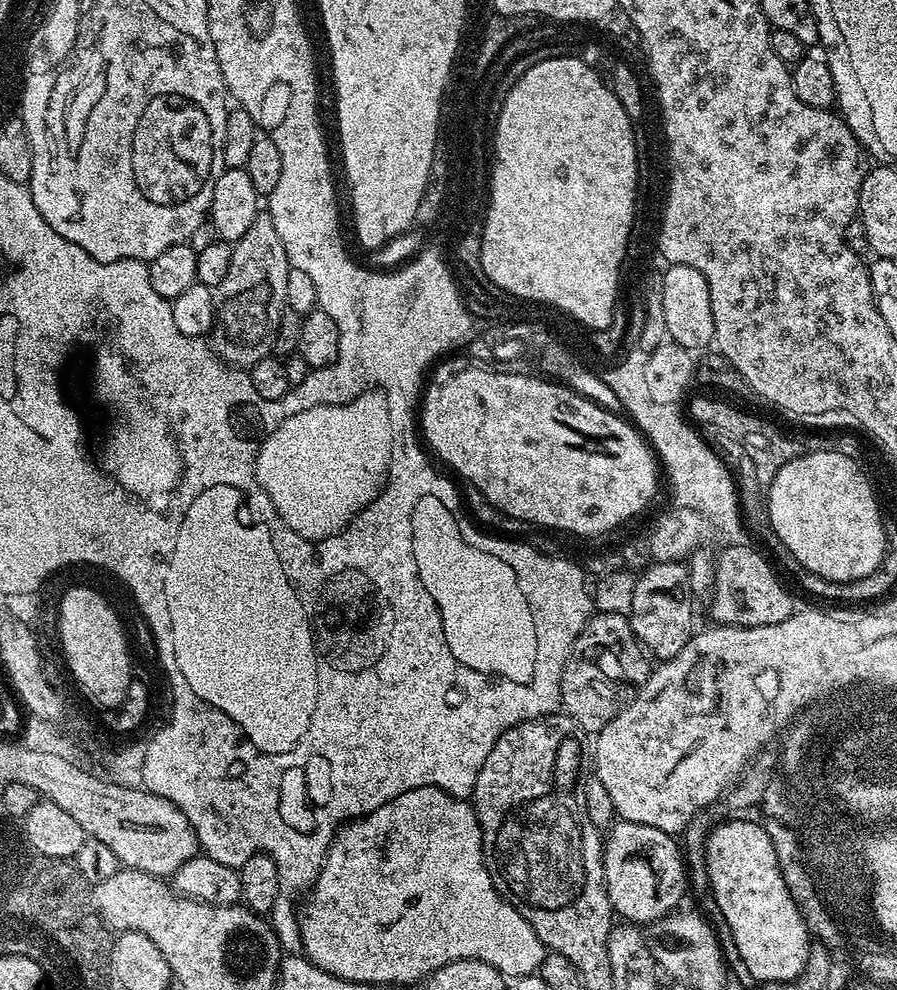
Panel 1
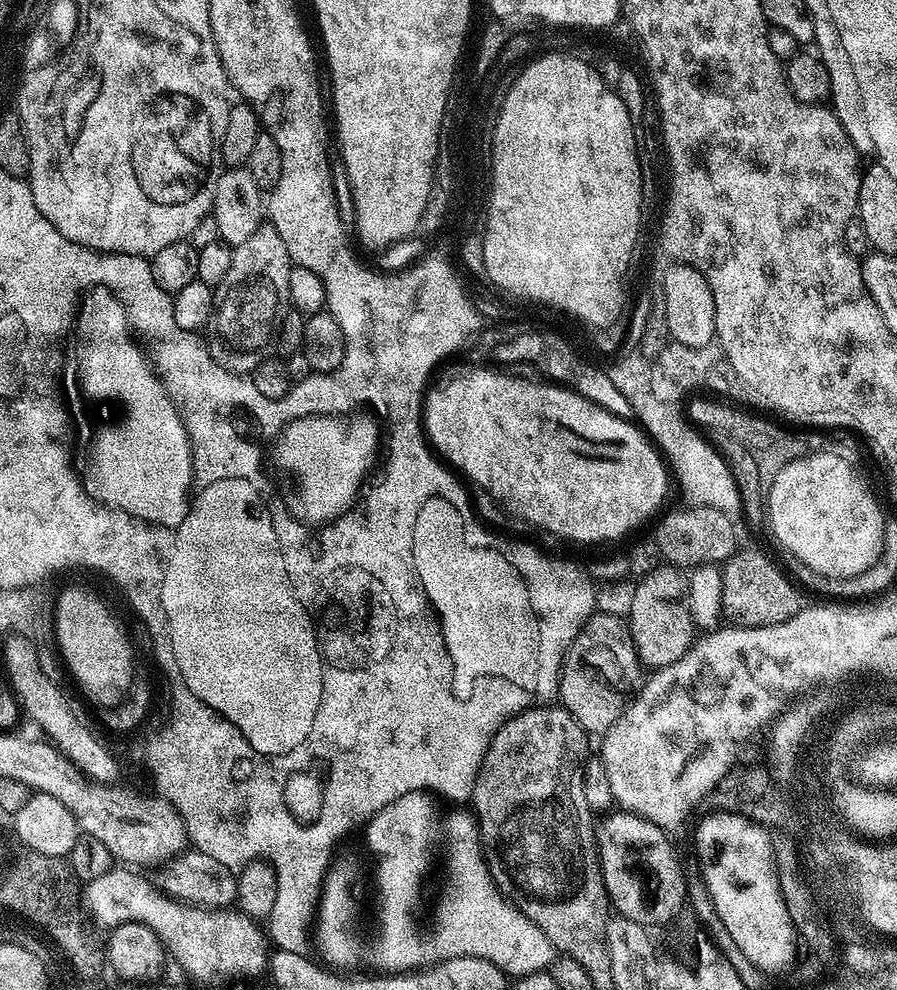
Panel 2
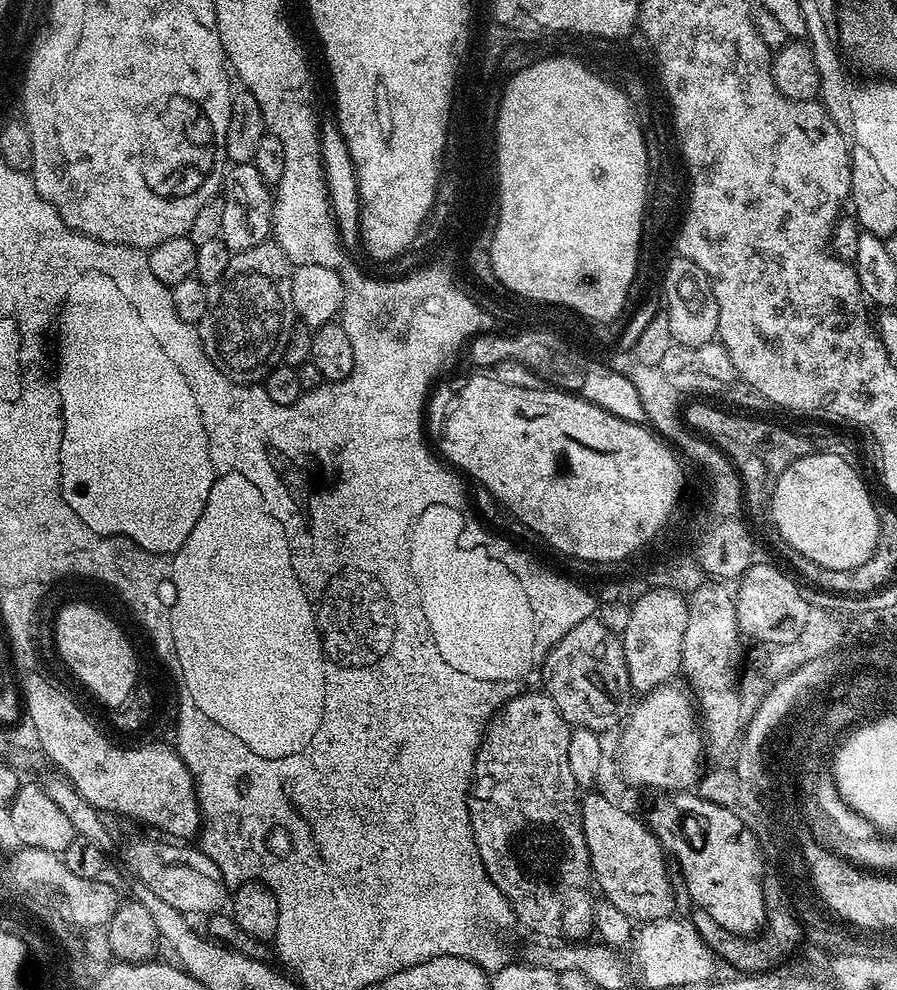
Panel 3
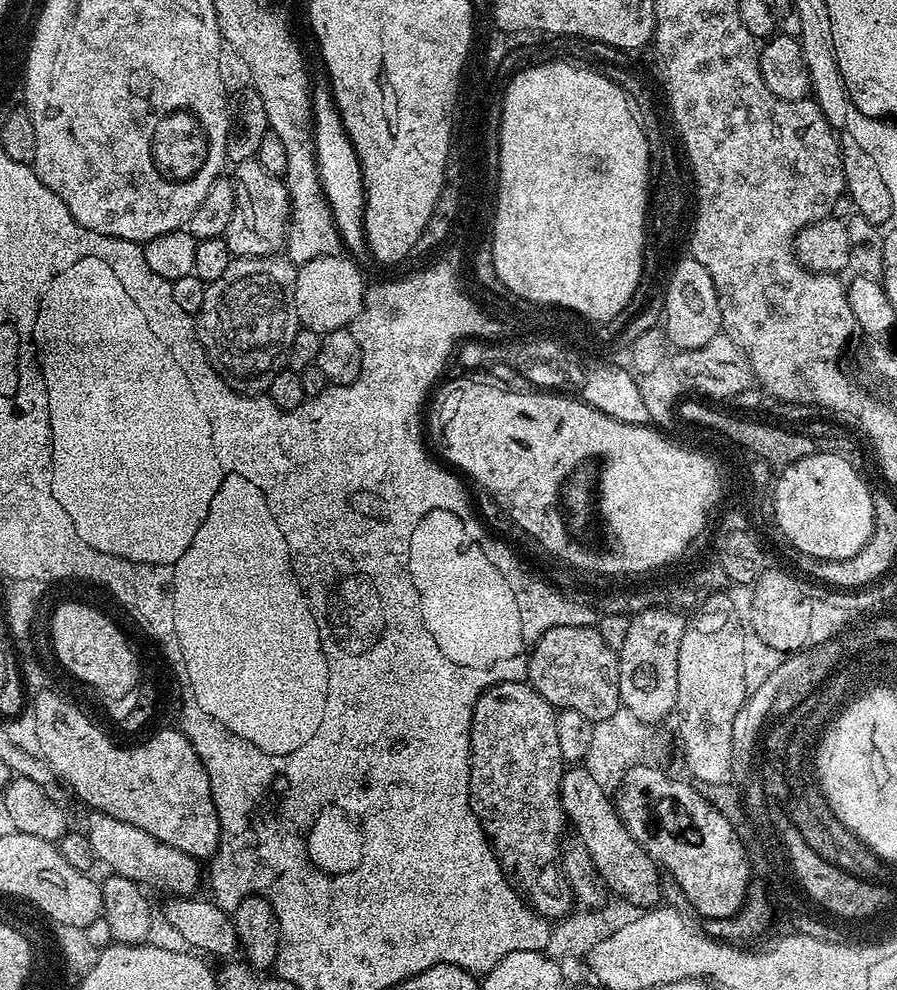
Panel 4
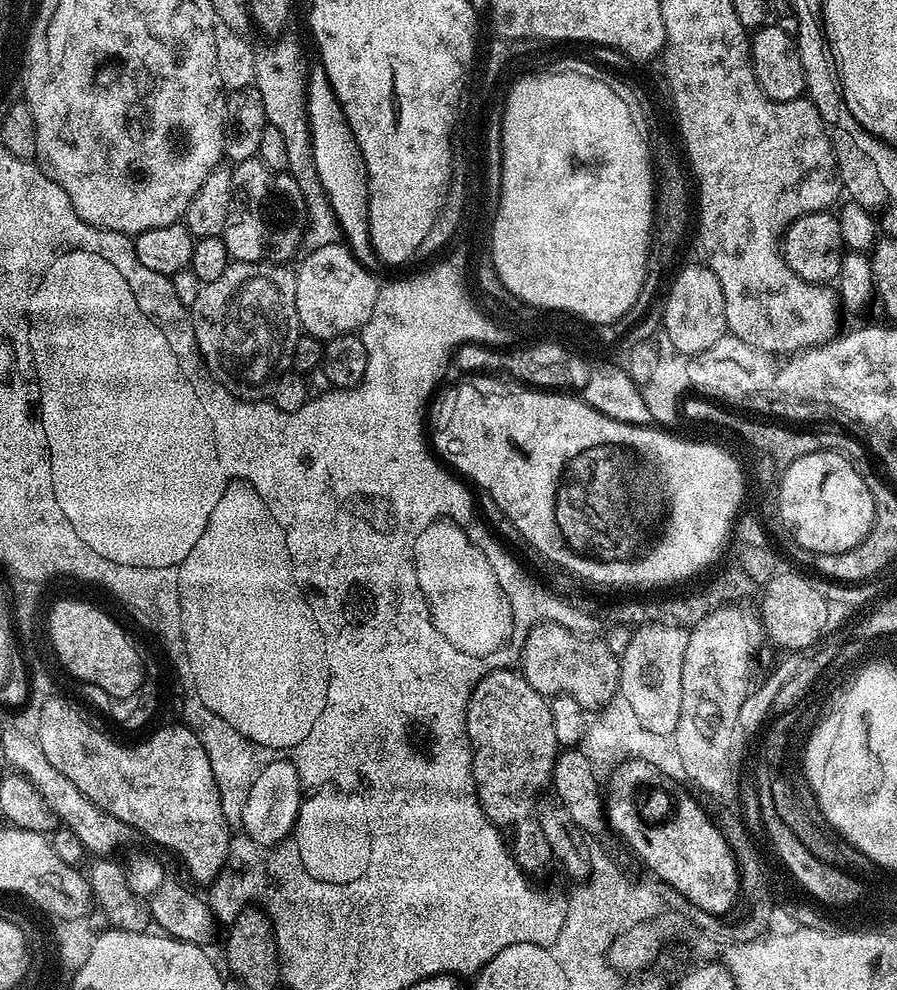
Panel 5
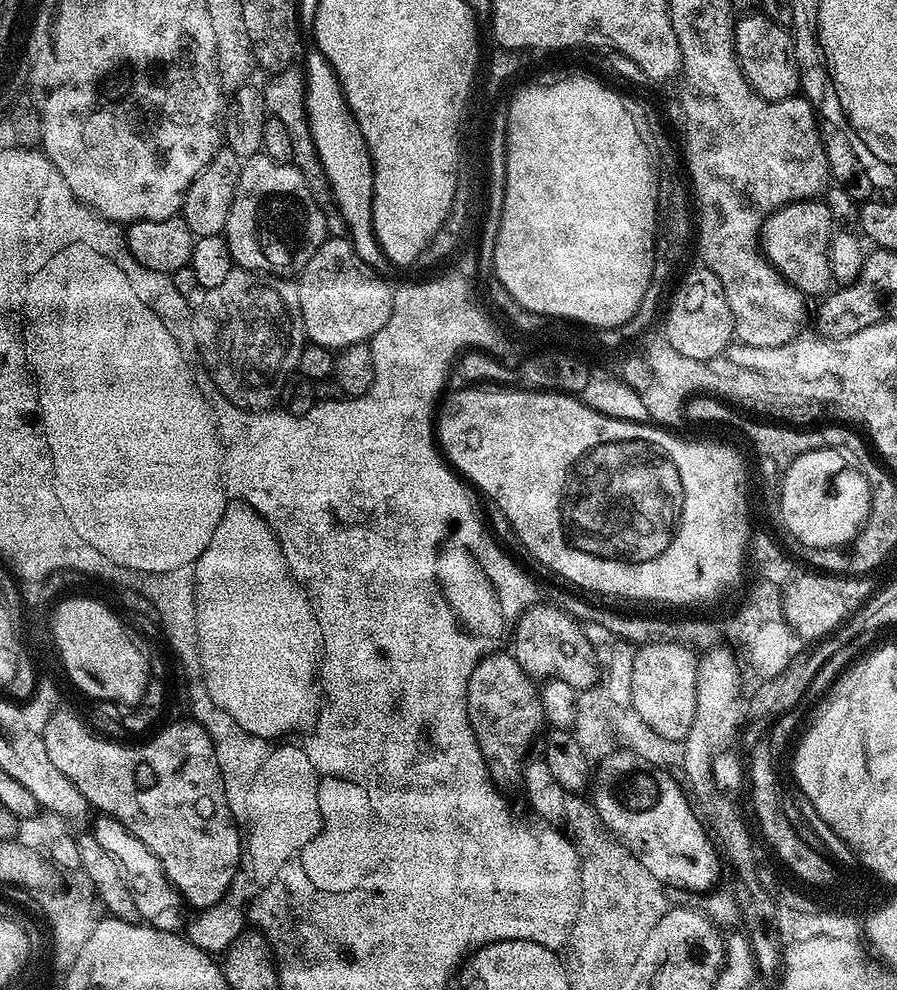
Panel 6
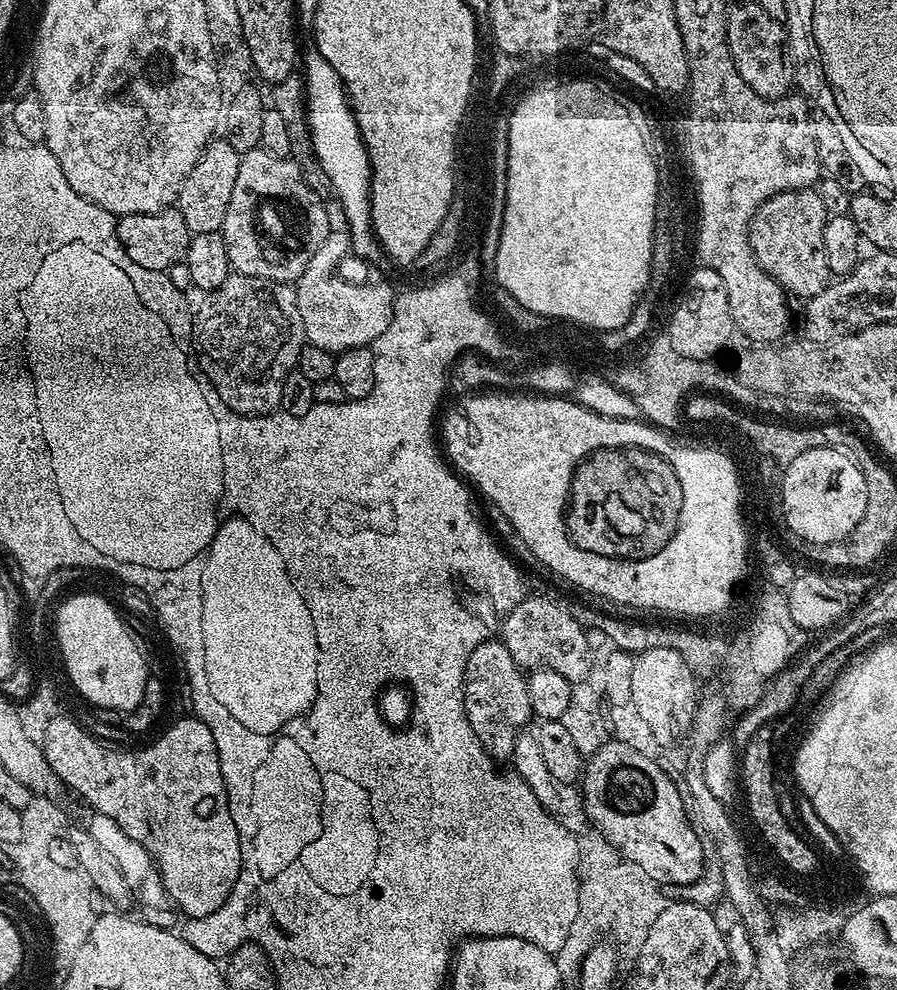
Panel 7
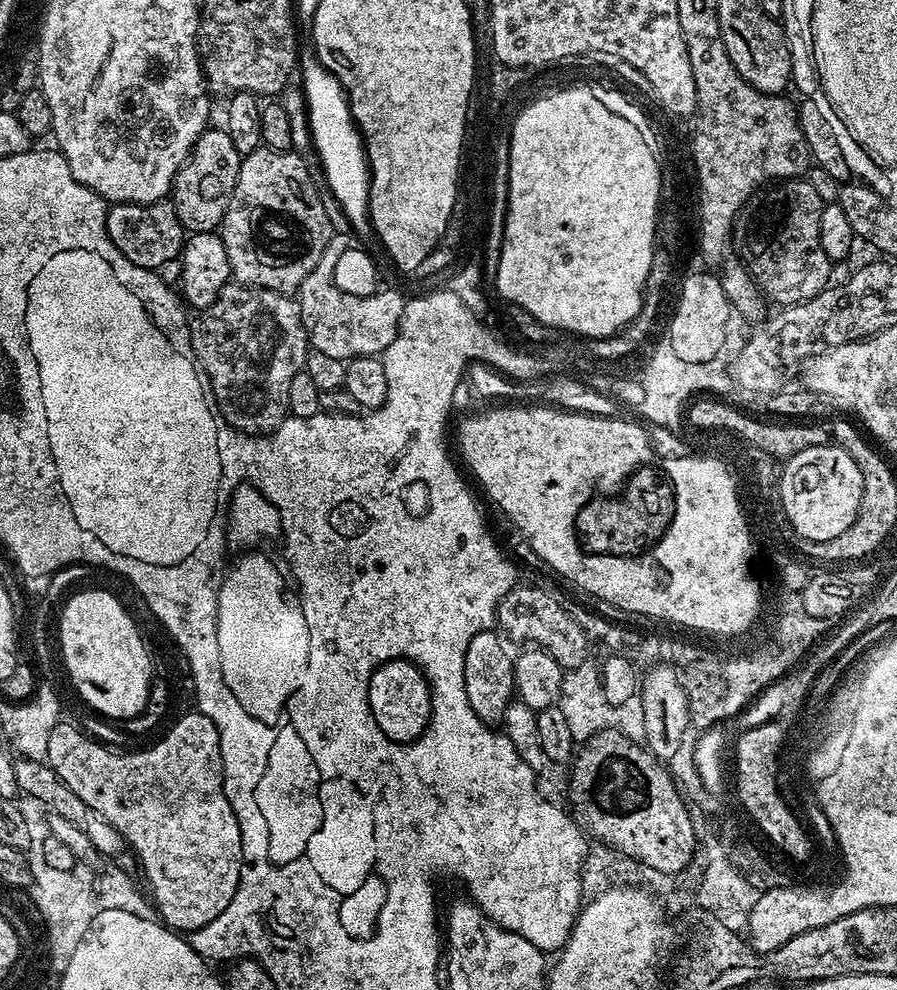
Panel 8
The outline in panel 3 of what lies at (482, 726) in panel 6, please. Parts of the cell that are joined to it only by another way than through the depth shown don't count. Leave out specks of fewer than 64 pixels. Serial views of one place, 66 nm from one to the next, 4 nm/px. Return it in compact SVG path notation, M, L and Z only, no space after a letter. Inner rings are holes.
M525 690L513 700L507 700L496 711L490 723L485 727L479 748L476 749L476 761L472 763L472 783L468 793L468 817L472 823L474 842L478 846L478 854L482 858L482 866L486 870L488 879L498 886L498 890L510 902L510 906L516 911L516 919L522 925L541 932L544 937L552 942L580 942L585 939L588 931L592 932L595 918L595 906L597 901L592 898L594 893L594 877L592 863L586 846L586 834L582 830L582 818L580 817L580 801L578 799L578 785L574 774L570 774L570 758L568 757L568 739L572 728L562 718L558 706L548 695L540 690Z

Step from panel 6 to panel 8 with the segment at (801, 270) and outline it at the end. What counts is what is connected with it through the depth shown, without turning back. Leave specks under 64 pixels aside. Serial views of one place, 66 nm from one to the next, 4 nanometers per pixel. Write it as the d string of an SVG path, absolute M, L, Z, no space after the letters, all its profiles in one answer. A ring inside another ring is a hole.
M788 178L775 186L765 187L763 192L765 204L761 212L759 195L756 194L740 209L738 255L769 301L777 300L780 306L801 304L829 287L828 279L831 278L834 268L833 261L828 260L826 251L822 250L821 219L825 208L824 200L818 198L818 190L814 190L814 186L810 186L806 178Z

